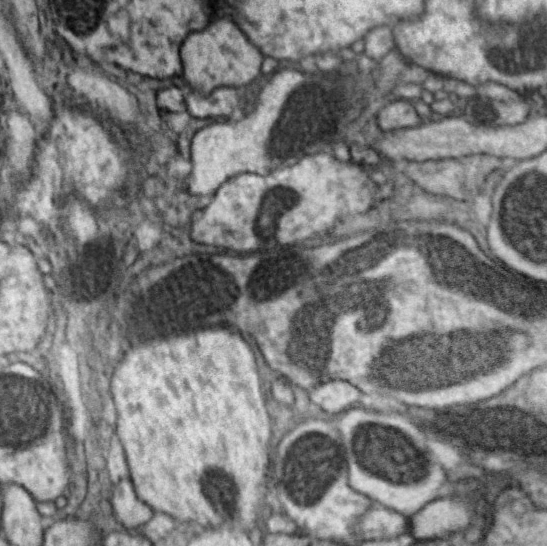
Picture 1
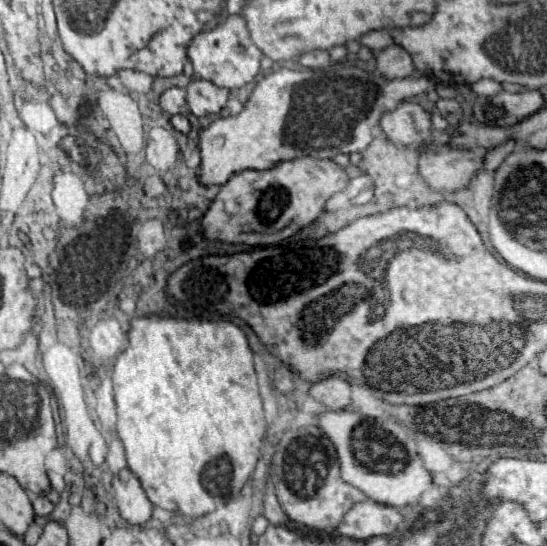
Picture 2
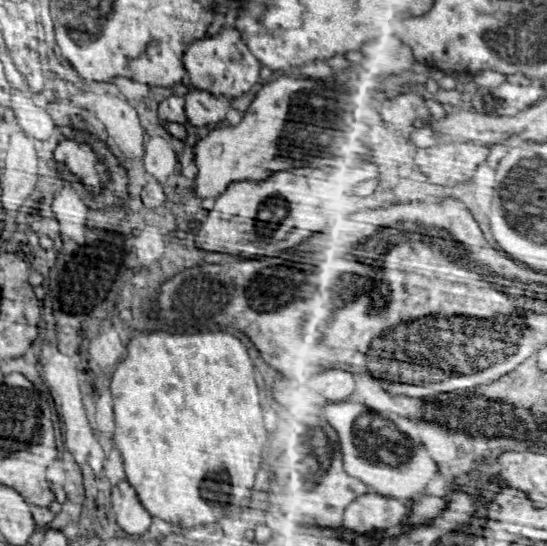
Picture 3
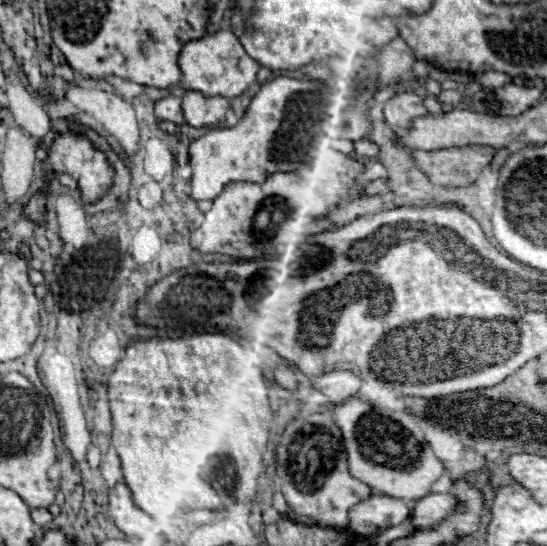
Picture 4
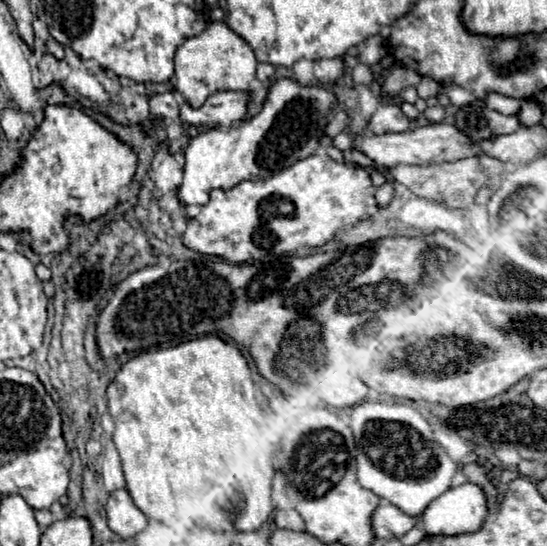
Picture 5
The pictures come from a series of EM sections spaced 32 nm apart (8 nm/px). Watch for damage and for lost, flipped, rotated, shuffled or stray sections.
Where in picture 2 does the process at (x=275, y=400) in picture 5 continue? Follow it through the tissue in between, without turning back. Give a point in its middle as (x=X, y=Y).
(x=283, y=378)

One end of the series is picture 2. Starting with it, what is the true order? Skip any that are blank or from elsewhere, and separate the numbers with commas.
2, 3, 4, 1, 5

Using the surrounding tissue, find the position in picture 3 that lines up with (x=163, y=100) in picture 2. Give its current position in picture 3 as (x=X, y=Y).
(x=162, y=109)

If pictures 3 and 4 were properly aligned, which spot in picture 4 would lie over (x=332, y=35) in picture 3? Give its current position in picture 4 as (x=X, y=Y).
(x=330, y=36)

